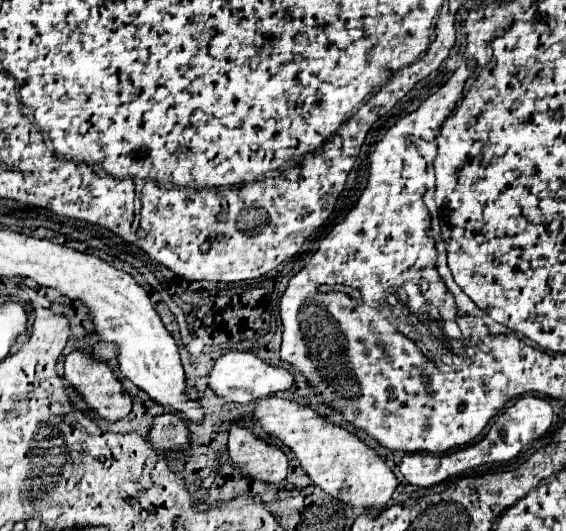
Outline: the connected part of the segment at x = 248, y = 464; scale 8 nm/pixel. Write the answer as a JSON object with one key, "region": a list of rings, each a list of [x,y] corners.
{"region":[[[232,424],[228,454],[240,474],[264,484],[280,484],[288,472],[288,460],[276,446],[268,446],[252,432]]]}

